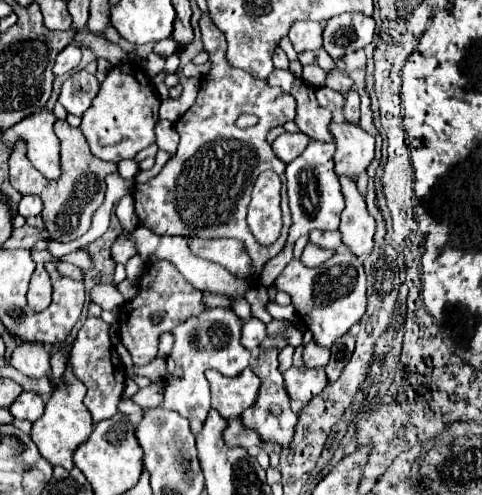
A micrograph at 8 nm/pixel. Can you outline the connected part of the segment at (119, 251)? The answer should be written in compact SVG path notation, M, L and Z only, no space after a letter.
M118 238L118 240L112 244L110 252L112 252L112 260L114 260L116 264L126 264L126 262L136 254L136 248L134 248L134 242L132 242L132 240L128 242L128 238Z

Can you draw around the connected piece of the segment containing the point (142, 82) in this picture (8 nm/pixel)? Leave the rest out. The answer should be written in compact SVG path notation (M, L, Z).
M112 68L102 82L98 96L92 100L92 106L84 112L80 130L96 158L108 162L134 158L156 140L154 124L158 122L158 106L160 100L144 72L138 68Z

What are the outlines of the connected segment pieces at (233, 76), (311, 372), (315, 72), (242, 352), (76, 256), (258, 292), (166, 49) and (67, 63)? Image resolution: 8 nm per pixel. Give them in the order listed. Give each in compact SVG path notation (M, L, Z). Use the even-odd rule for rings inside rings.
M202 12L200 30L204 52L208 52L212 68L202 78L196 102L174 124L180 136L176 154L158 176L134 186L134 208L140 222L160 236L240 238L252 260L252 276L246 280L258 282L264 264L284 248L290 228L290 208L288 198L282 198L282 236L270 248L264 248L254 240L246 224L246 208L250 204L254 182L264 170L274 170L284 182L286 164L276 158L266 136L274 126L284 126L288 120L294 120L296 100L280 88L268 86L266 80L252 78L252 74L226 62L226 38L210 20L208 12ZM240 114L256 114L258 124L246 130L236 128L234 122Z
M292 366L284 372L284 380L286 380L286 390L290 398L302 404L308 404L328 384L324 370L316 370L316 368L294 368Z
M318 65L303 67L302 80L315 88L325 86L326 73Z
M206 308L204 312L188 318L172 330L174 346L168 356L168 374L166 374L166 394L162 406L176 410L180 416L192 420L204 418L210 412L210 386L204 378L208 368L220 370L224 376L238 376L250 364L250 352L240 344L242 320L228 308Z
M84 250L70 252L70 254L62 256L62 260L68 260L70 264L74 264L74 266L80 266L80 268L90 268L90 256L88 256Z
M255 286L246 293L245 299L251 304L252 317L261 320L265 324L272 320L272 316L266 309L268 294L265 286Z
M166 38L166 40L162 40L162 42L158 42L158 44L154 46L154 52L156 52L158 56L162 56L162 58L168 58L168 56L172 56L172 54L176 52L176 44L174 44L170 38Z
M70 44L64 52L60 52L60 56L56 58L56 66L54 66L54 74L56 76L62 76L62 74L68 74L72 72L78 64L80 64L80 58L82 58L82 52L78 46Z

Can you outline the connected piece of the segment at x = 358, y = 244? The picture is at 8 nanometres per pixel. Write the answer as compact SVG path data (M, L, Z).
M340 178L340 184L342 184L342 194L346 198L346 208L342 212L342 222L340 222L342 242L358 258L364 258L372 252L372 246L374 246L372 236L376 232L376 222L366 210L364 198L356 188L356 180Z

